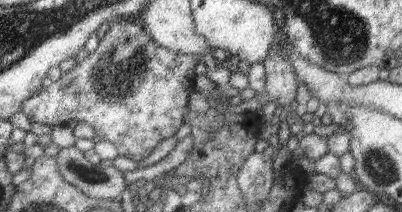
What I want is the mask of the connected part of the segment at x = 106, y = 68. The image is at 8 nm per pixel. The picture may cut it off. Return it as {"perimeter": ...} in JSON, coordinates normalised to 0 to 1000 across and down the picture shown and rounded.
{"perimeter":[[[294,90],[274,113],[264,165],[249,184],[244,226],[189,316],[157,344],[144,377],[122,377],[55,491],[55,528],[77,575],[117,585],[124,599],[206,575],[236,613],[236,642],[279,670],[299,736],[338,764],[363,745],[408,651],[423,651],[445,618],[458,538],[468,519],[468,453],[483,396],[483,311],[498,264],[433,250],[393,212],[373,151],[336,94]]]}

